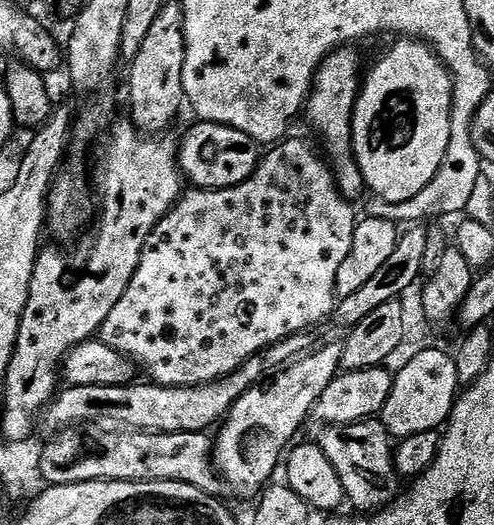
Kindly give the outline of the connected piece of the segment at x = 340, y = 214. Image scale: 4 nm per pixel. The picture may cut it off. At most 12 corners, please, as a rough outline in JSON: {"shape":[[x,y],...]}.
{"shape":[[295,135],[150,231],[98,337],[221,381],[331,318],[358,216]]}

